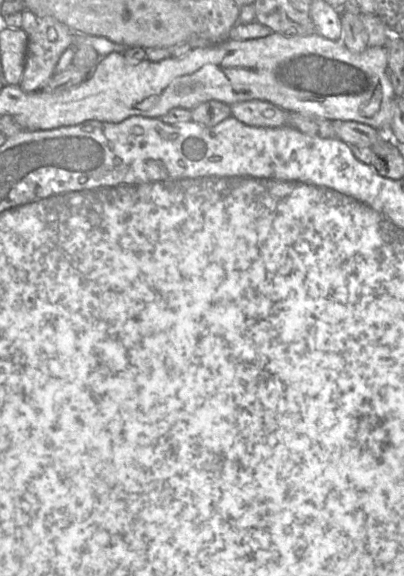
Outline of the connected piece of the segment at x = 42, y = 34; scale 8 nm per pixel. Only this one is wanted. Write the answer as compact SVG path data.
M38 17L33 33L28 35L24 72L18 85L25 92L43 90L55 74L55 67L69 47L73 47L73 34L66 24L54 17Z

